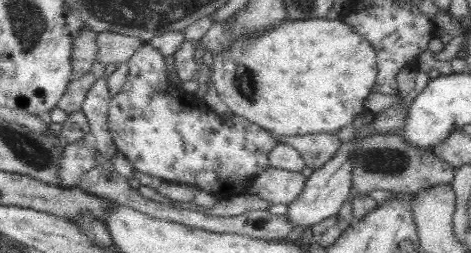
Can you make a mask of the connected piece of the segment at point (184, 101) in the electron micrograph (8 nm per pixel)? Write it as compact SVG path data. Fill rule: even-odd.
M146 42L129 61L131 72L124 92L113 97L109 122L115 142L142 173L175 182L202 188L216 194L220 199L248 192L253 179L271 167L271 153L280 143L264 126L238 114L224 117L212 110L203 99L191 95L168 78L166 57L153 43Z

